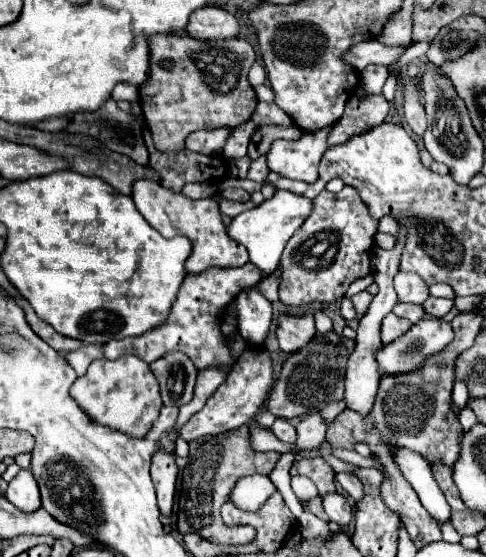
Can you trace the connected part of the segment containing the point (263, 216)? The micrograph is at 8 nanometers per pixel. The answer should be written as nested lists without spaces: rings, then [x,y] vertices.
[[[279,191],[277,195],[273,195],[273,199],[263,201],[259,207],[243,211],[231,219],[231,223],[227,225],[227,233],[237,243],[245,245],[245,249],[249,251],[249,263],[253,263],[261,271],[261,281],[279,267],[279,259],[285,249],[285,243],[307,219],[311,207],[313,207],[311,199],[299,197],[289,191]]]

